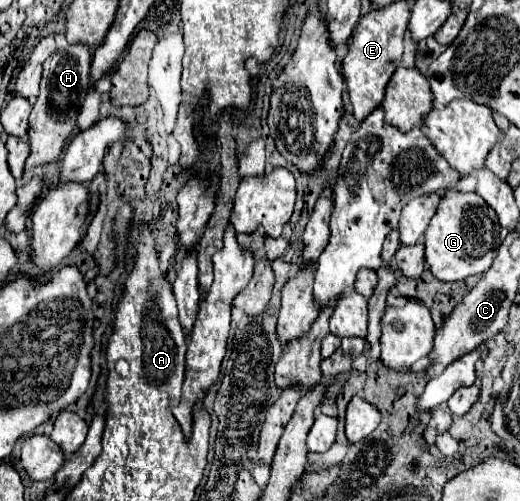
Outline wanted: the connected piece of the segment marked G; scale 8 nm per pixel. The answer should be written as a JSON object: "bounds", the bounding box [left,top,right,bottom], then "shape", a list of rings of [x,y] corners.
{"bounds":[425,191,501,281],"shape":[[[447,191],[425,231],[425,261],[439,281],[461,281],[469,275],[483,275],[501,245],[497,213],[477,195]]]}

